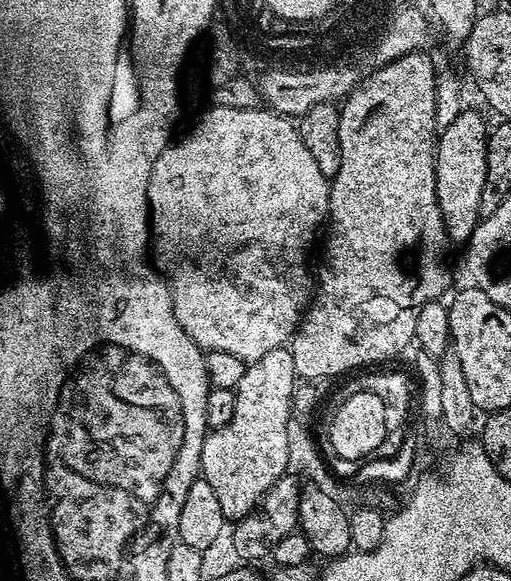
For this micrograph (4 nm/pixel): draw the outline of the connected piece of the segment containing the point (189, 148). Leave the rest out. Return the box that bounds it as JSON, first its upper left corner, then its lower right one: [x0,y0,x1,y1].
[148,106,331,361]

